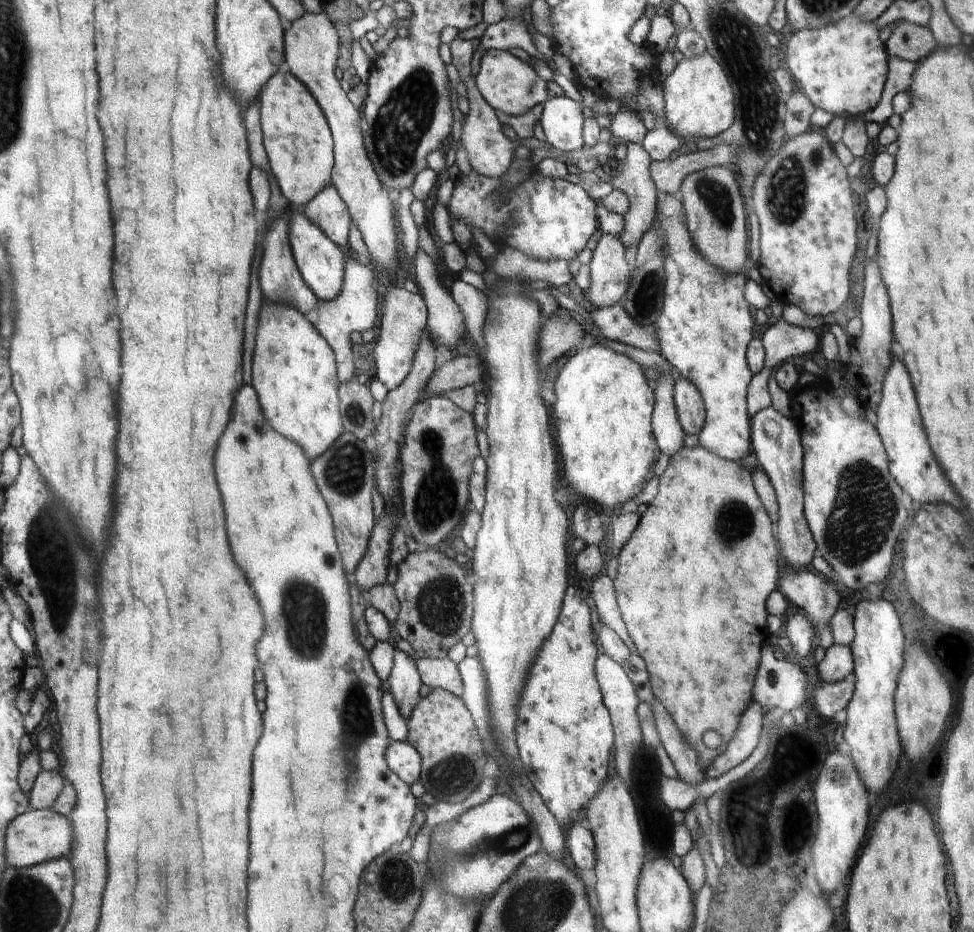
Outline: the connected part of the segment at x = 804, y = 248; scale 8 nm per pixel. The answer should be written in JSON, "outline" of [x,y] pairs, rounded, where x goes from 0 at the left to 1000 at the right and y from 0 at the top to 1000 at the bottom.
{"outline":[[[833,139],[817,146],[814,150],[808,149],[806,157],[796,164],[791,173],[786,174],[787,178],[781,181],[780,188],[777,188],[774,198],[771,203],[772,226],[778,232],[780,239],[780,279],[776,283],[776,288],[784,303],[784,308],[793,320],[797,320],[802,326],[813,326],[821,330],[825,337],[836,340],[847,337],[857,336],[873,318],[873,298],[871,298],[871,290],[879,270],[879,238],[877,238],[877,225],[875,225],[875,217],[871,212],[871,189],[869,189],[869,180],[864,178],[858,163],[854,161],[852,152],[848,152],[848,148]]]}

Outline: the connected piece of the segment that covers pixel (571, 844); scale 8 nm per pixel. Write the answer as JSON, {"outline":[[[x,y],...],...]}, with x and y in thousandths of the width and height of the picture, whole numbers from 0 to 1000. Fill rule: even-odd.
{"outline":[[[593,883],[578,889],[580,906],[589,927],[594,931],[610,932],[612,929],[612,906],[609,895]]]}

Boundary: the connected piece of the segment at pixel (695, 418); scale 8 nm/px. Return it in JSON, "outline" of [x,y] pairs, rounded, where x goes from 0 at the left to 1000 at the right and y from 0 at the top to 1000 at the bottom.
{"outline":[[[692,408],[691,429],[699,460],[704,466],[719,467],[724,458],[723,427],[710,409]]]}

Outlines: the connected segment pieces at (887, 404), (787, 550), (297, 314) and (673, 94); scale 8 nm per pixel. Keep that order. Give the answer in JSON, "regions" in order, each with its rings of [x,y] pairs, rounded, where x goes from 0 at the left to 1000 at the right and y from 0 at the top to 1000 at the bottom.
{"regions":[[[[918,386],[918,395],[914,393],[906,414],[905,429],[898,438],[898,459],[905,466],[906,473],[909,474],[910,486],[913,486],[914,508],[917,508],[921,518],[930,528],[934,528],[934,532],[938,532],[940,539],[971,539],[971,541],[982,543],[982,530],[977,521],[973,519],[971,511],[965,506],[953,481],[947,451],[943,444],[938,416],[924,386]]],[[[793,436],[784,438],[774,444],[773,450],[773,479],[777,486],[781,502],[787,508],[794,520],[799,543],[799,586],[803,598],[815,613],[825,611],[836,599],[836,577],[833,568],[825,556],[826,547],[823,547],[823,526],[821,526],[821,509],[824,509],[823,481],[821,476],[821,464],[815,454],[795,440]]],[[[271,324],[262,366],[258,413],[264,421],[268,439],[273,438],[273,446],[280,459],[289,468],[296,469],[298,473],[310,476],[310,481],[318,485],[318,494],[335,485],[349,466],[352,466],[353,455],[349,455],[350,436],[347,436],[348,423],[345,423],[349,406],[345,406],[344,379],[339,376],[340,371],[335,367],[328,354],[310,339],[308,333]]],[[[726,58],[703,62],[679,88],[682,98],[682,122],[688,135],[702,149],[734,147],[754,132],[756,112],[747,83],[733,62]]]]}

